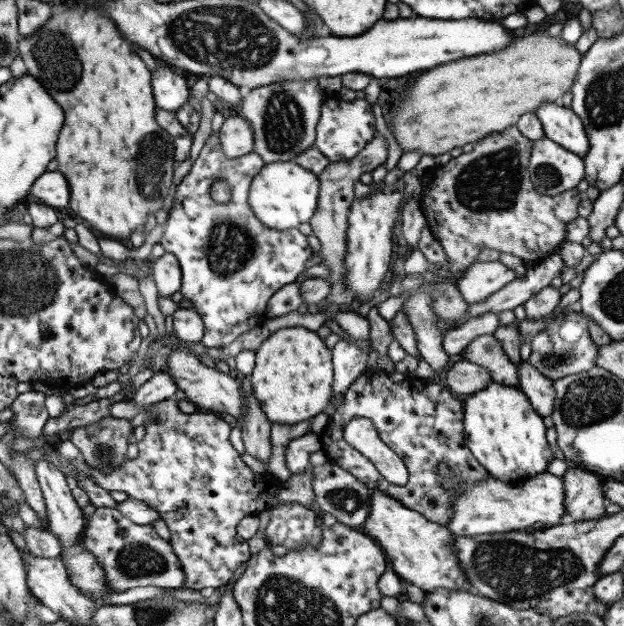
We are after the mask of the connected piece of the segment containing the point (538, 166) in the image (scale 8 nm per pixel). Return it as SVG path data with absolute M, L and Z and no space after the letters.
M552 139L533 140L528 171L534 188L541 195L554 195L577 187L584 179L582 157L567 151Z

